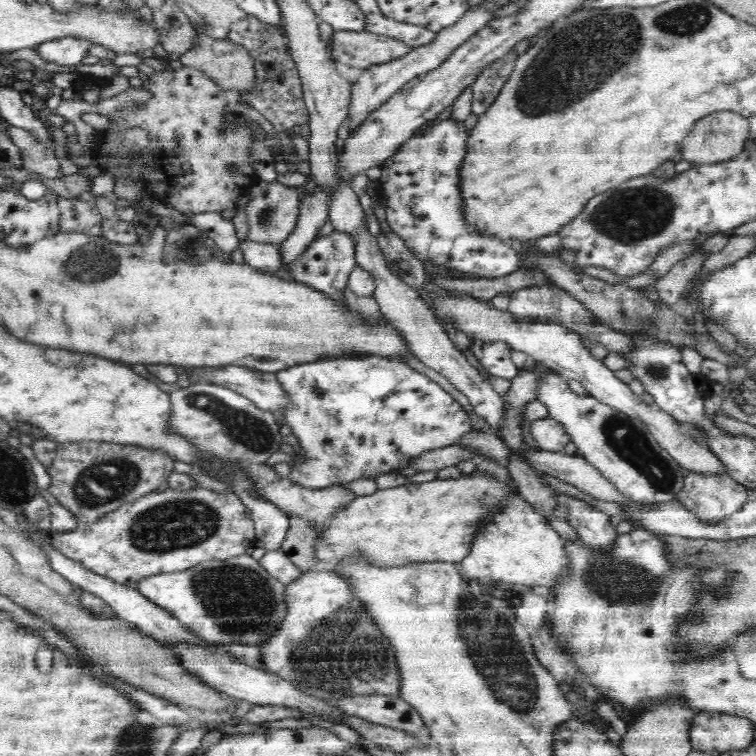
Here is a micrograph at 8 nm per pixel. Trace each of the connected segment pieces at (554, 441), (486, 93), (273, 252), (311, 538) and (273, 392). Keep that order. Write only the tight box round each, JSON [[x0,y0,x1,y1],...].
[[530,416,571,452],[472,52,519,115],[239,238,282,272],[280,517,324,571],[189,365,289,412]]

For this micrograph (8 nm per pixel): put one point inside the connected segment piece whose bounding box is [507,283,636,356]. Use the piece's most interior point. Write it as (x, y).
(545, 303)

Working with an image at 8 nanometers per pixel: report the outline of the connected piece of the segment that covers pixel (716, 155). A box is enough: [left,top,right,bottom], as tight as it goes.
[679,111,749,166]

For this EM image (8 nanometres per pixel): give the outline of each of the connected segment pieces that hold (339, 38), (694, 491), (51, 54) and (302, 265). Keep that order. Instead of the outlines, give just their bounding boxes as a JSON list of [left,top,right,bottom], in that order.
[[331,29,413,69],[677,470,748,525],[36,37,90,66],[289,231,357,301]]

